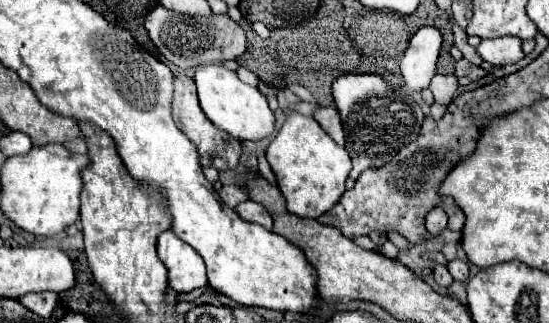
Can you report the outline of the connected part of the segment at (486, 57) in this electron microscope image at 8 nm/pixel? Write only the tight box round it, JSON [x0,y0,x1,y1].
[477,37,523,65]

